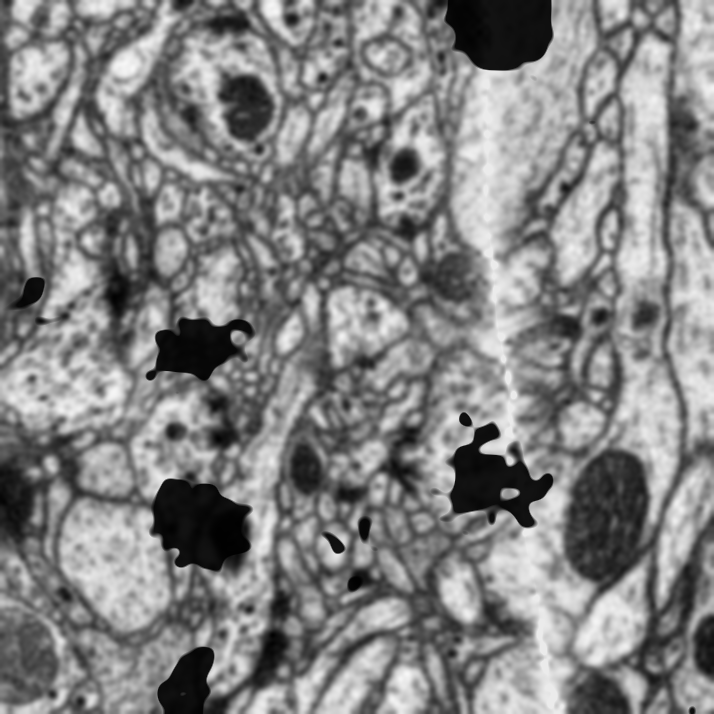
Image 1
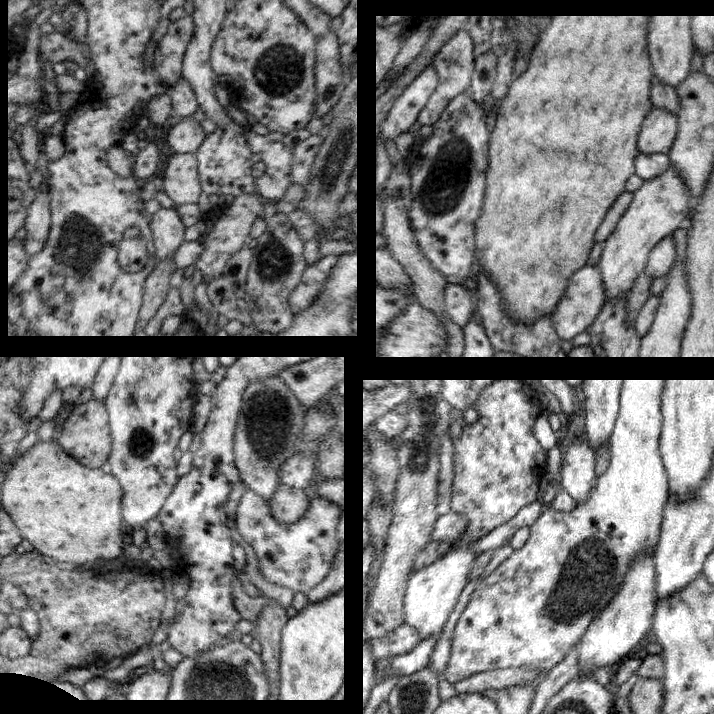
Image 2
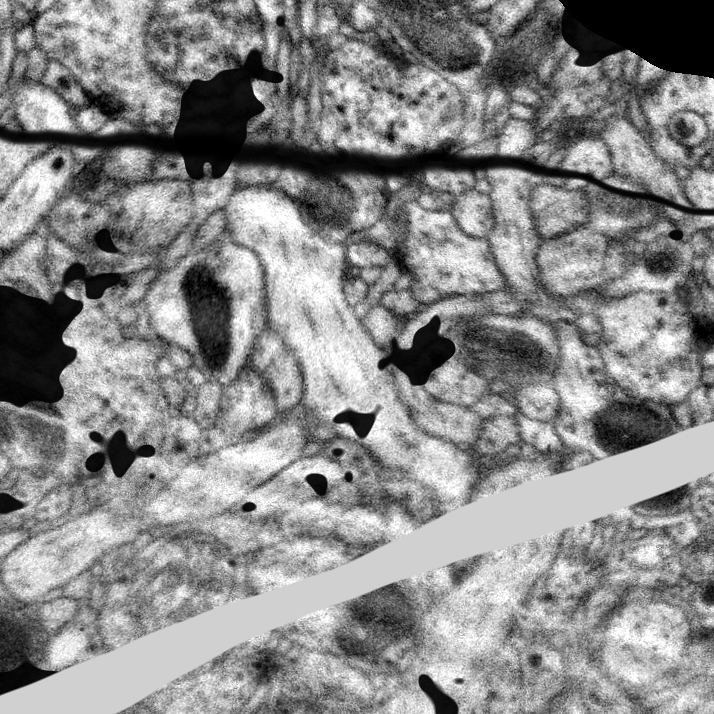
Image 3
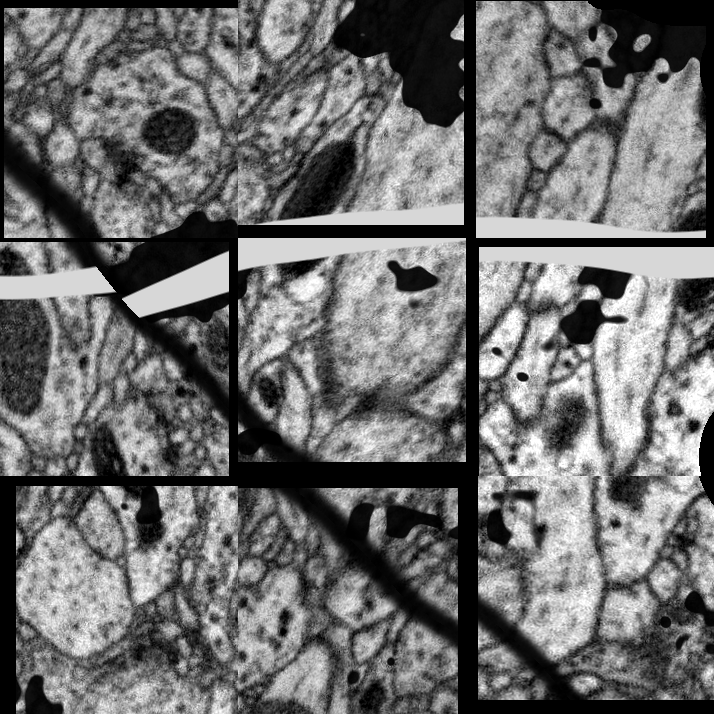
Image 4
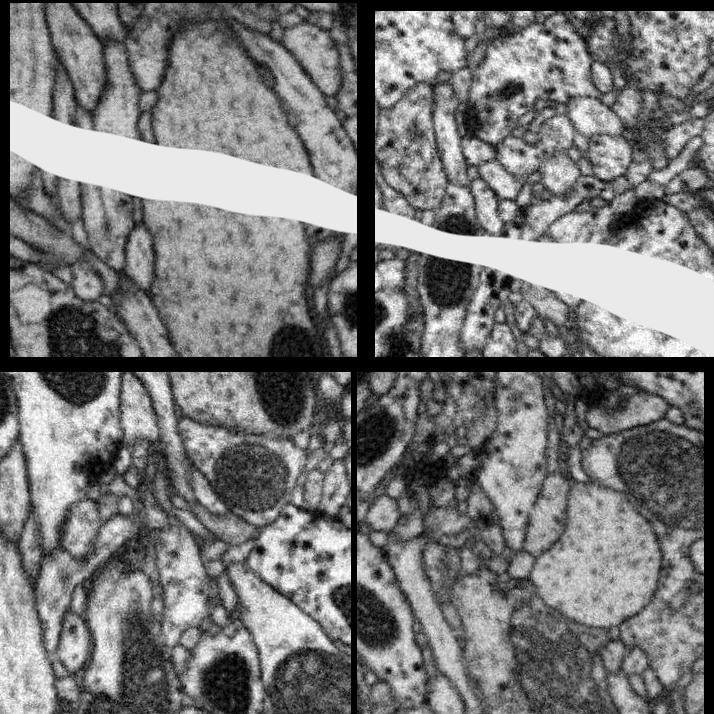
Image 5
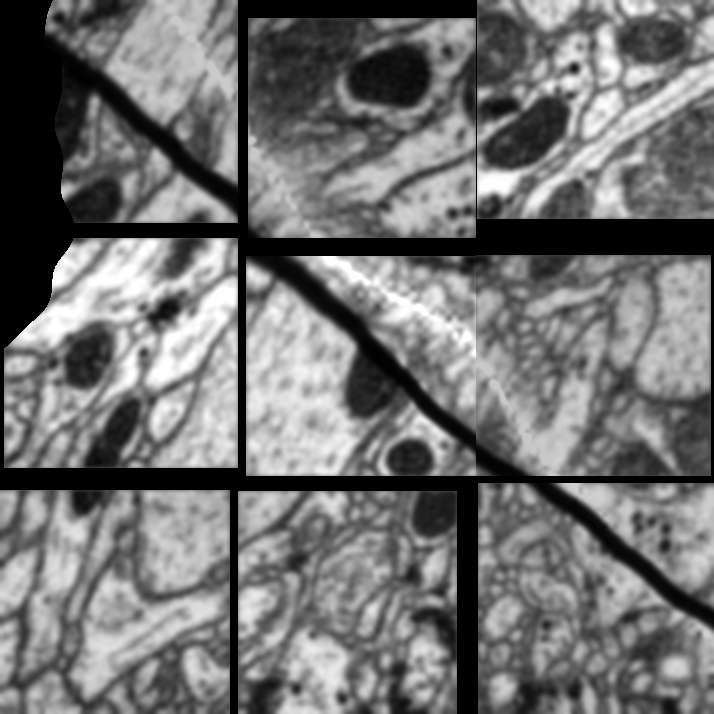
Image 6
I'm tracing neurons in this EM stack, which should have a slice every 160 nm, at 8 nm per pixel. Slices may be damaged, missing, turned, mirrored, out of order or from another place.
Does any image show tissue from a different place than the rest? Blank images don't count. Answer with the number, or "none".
3

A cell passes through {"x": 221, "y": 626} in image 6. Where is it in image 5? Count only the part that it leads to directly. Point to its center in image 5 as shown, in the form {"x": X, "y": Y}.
{"x": 313, "y": 49}

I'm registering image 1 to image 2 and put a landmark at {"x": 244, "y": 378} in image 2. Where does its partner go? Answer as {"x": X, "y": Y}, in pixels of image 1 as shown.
{"x": 278, "y": 404}

